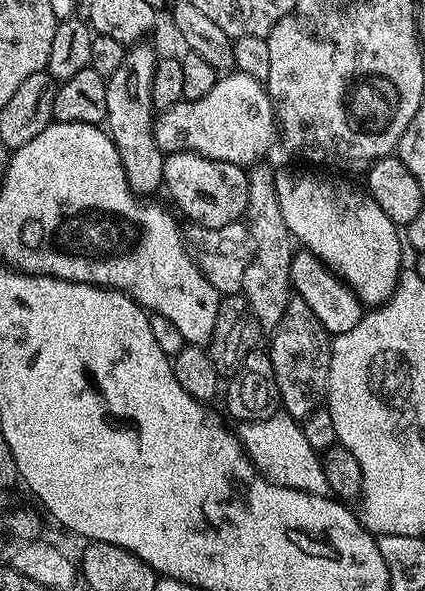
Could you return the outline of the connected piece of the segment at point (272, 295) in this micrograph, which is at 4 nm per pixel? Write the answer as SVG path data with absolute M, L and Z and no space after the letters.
M267 164L256 165L247 175L249 204L245 221L247 230L251 233L255 254L251 257L249 268L245 268L245 280L241 293L246 298L253 316L259 322L260 331L274 332L277 324L281 324L281 316L285 316L285 308L291 303L293 297L291 266L293 270L293 259L296 257L297 250L293 245L289 228L285 224L285 216L281 216L281 204L277 200L275 187L275 170L263 165Z

